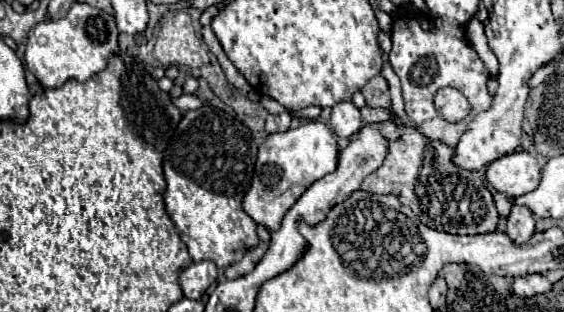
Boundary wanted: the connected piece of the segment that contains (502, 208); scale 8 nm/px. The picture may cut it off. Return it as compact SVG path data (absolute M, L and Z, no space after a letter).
M499 191L499 193L495 193L495 205L497 205L499 215L501 215L501 217L507 217L513 203L511 203L511 197L509 197L509 195L503 195L503 193Z

